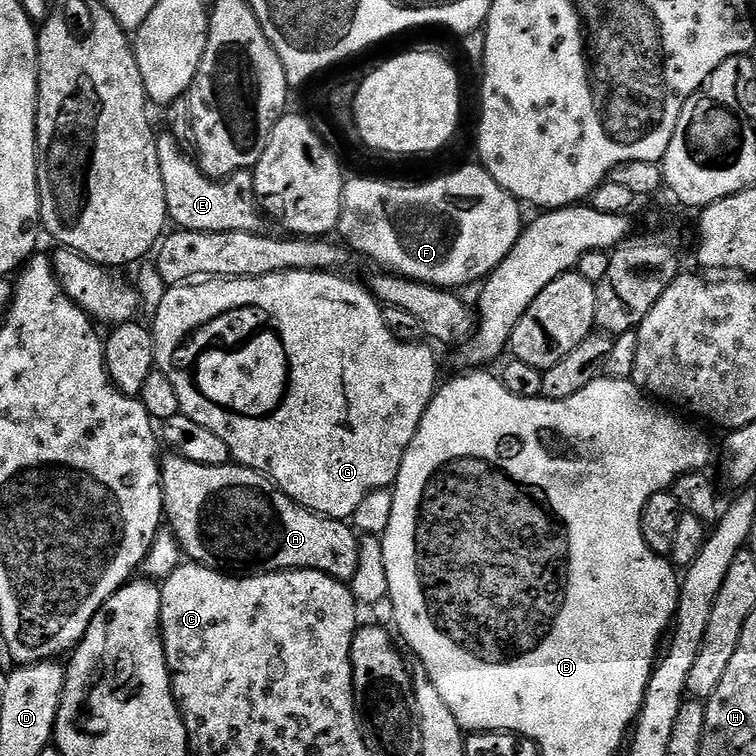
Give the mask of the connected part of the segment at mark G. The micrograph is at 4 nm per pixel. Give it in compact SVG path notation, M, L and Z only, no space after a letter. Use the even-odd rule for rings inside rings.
M275 272L269 276L259 276L249 280L243 278L239 280L208 278L203 282L189 282L179 286L172 286L165 291L168 293L161 298L160 305L156 308L156 321L150 324L150 331L153 340L156 341L155 367L158 369L159 375L161 372L168 379L168 384L172 387L172 392L176 395L177 402L180 403L179 411L183 415L188 416L194 422L198 422L198 426L206 426L206 430L210 430L210 434L218 434L218 438L222 438L222 442L226 442L228 455L235 463L241 464L243 468L252 468L255 472L260 472L267 476L279 491L288 495L301 508L309 508L319 516L328 516L331 520L347 521L354 514L354 510L358 510L358 505L362 502L362 498L366 498L366 494L370 494L374 490L382 490L383 488L391 489L395 485L398 478L398 470L402 466L402 458L406 454L406 450L410 446L410 442L414 438L414 434L430 406L432 397L436 395L438 379L436 380L436 356L427 348L429 345L424 342L419 344L398 342L398 338L394 338L394 334L390 334L390 330L386 330L384 314L375 295L365 285L364 289L362 285L355 284L354 281L347 280L346 277L340 275L344 274L337 274L336 272Z

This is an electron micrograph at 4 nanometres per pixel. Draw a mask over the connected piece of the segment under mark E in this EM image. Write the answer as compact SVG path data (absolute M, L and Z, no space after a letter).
M171 134L157 139L158 166L162 166L162 186L166 186L166 206L168 219L177 229L185 232L260 232L262 213L256 203L256 191L252 181L252 172L235 172L227 180L211 180L203 172L195 159L187 160L185 153Z

